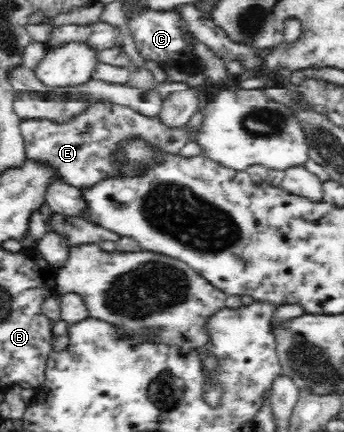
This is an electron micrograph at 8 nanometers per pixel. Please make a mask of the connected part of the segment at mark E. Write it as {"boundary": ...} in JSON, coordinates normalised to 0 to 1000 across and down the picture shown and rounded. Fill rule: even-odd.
{"boundary":[[[308,229],[259,236],[230,262],[201,269],[189,280],[157,280],[140,271],[58,275],[55,294],[73,338],[78,370],[96,370],[102,380],[137,384],[160,407],[192,419],[198,426],[235,438],[247,431],[267,431],[282,417],[302,410],[340,410],[337,387],[326,382],[323,356],[349,333],[352,324],[372,324],[378,315],[401,313],[430,324],[439,333],[468,343],[471,354],[512,359],[538,333],[570,329],[578,301],[547,296],[547,285],[517,292],[483,289],[465,264],[424,269],[378,245],[326,238]]]}

